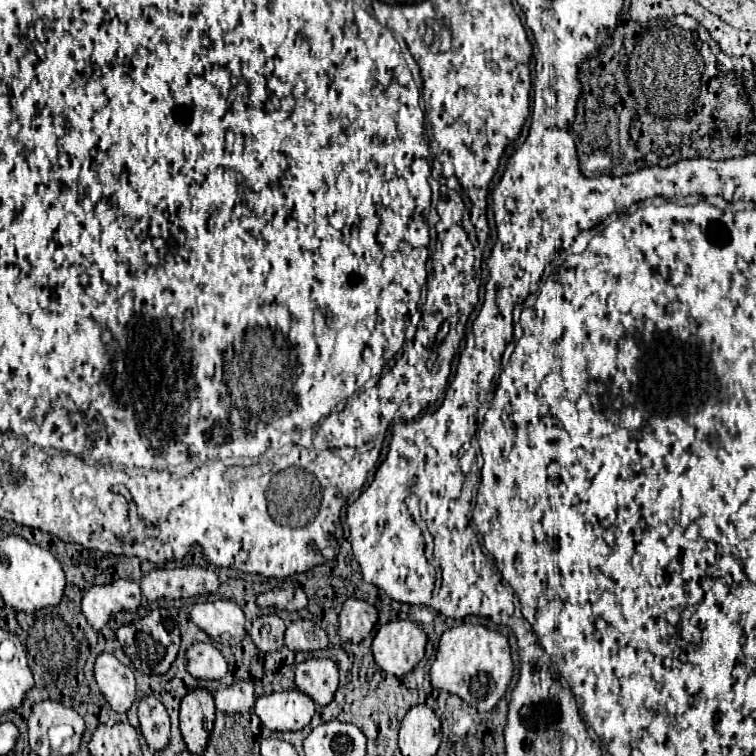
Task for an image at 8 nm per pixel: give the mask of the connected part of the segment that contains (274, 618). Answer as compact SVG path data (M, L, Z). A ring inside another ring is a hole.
M264 615L252 623L250 635L260 651L278 651L284 645L284 621L278 615Z

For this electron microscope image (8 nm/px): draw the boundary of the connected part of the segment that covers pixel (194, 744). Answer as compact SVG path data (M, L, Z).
M192 689L180 705L180 731L190 753L202 755L214 727L214 697L206 689Z

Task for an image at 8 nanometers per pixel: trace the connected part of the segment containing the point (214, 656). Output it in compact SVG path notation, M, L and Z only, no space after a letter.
M194 643L186 651L186 671L196 679L220 681L228 673L228 663L214 645Z

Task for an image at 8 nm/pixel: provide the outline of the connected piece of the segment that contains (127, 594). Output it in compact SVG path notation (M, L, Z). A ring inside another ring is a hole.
M118 579L110 585L96 585L82 597L82 613L100 631L114 613L136 611L140 607L140 587L134 581Z

